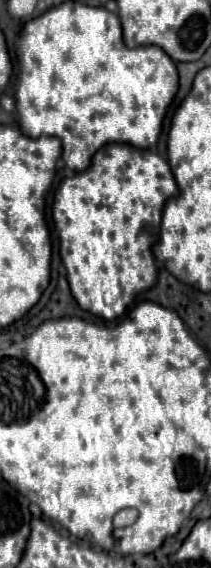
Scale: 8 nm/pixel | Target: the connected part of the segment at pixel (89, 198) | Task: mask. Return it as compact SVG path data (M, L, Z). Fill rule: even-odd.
M125 143L103 145L91 159L85 171L61 181L55 191L51 217L59 235L59 255L67 271L71 295L81 309L113 321L125 313L133 299L155 285L157 269L151 247L159 239L159 223L163 205L169 197L177 195L177 183L169 163L149 149L137 149Z

